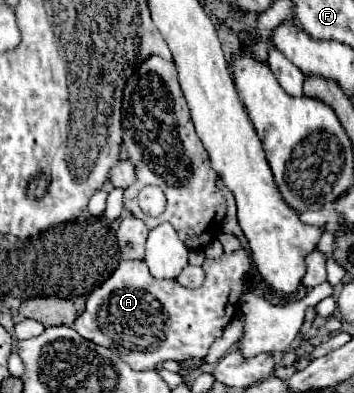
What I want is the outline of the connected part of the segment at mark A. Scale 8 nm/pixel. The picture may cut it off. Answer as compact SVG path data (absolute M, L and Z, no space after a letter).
M246 249L224 253L218 259L206 259L204 261L204 273L206 273L204 285L198 289L186 289L178 285L176 279L170 279L170 281L154 279L144 261L120 261L110 281L106 281L106 285L100 285L98 289L94 289L94 293L90 293L90 297L86 299L86 309L74 321L72 329L96 345L114 349L122 357L122 361L126 361L136 371L156 369L168 359L174 359L174 361L184 361L190 357L204 359L214 339L222 335L222 329L236 315L236 305L242 293L246 293L248 289L250 265L252 261Z

